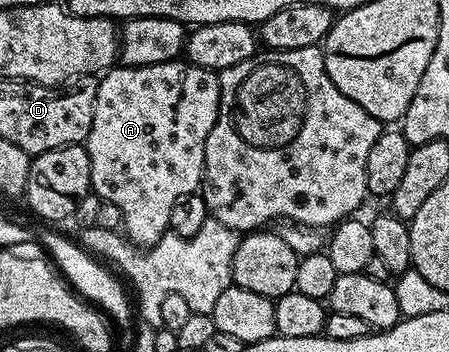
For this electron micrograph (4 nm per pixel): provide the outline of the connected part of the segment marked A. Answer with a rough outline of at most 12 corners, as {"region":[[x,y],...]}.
{"region":[[102,73],[91,192],[152,248],[200,191],[219,77]]}

